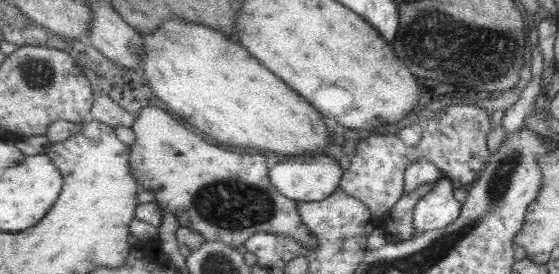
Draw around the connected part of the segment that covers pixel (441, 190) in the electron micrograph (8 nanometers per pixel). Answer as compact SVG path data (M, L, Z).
M443 177L414 207L415 236L419 233L444 228L460 216L462 204L454 197L450 179Z

